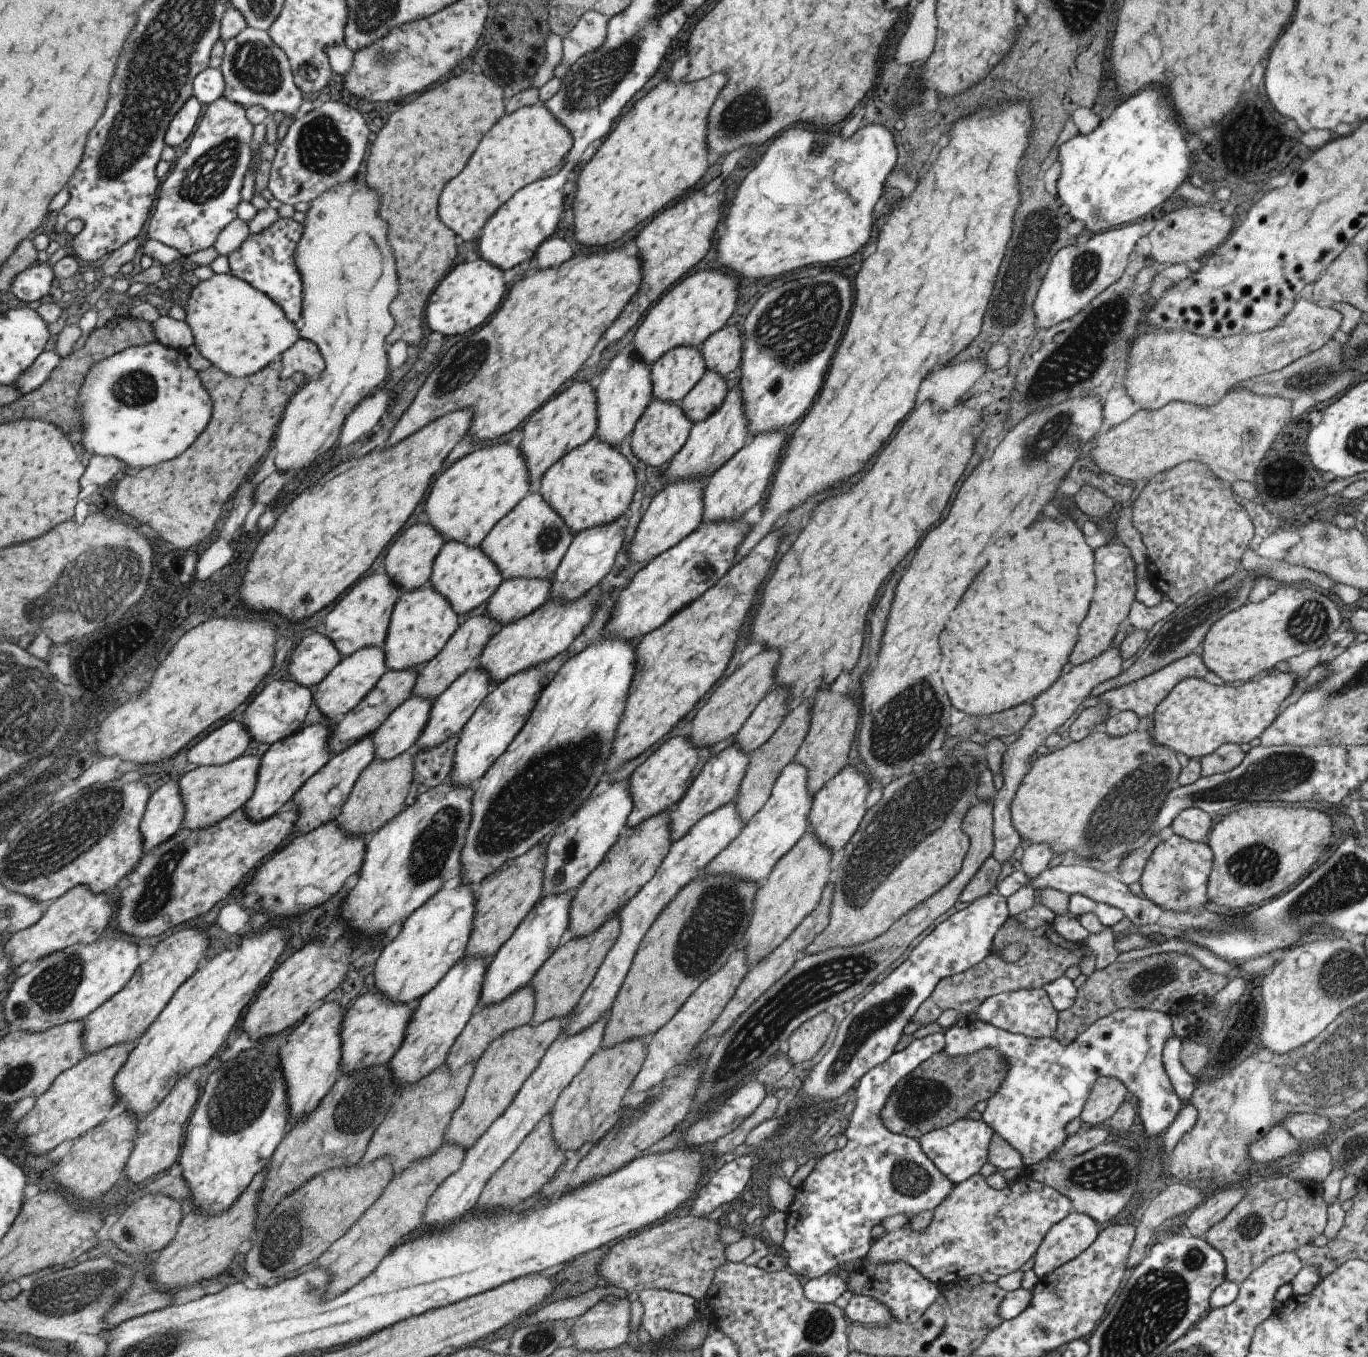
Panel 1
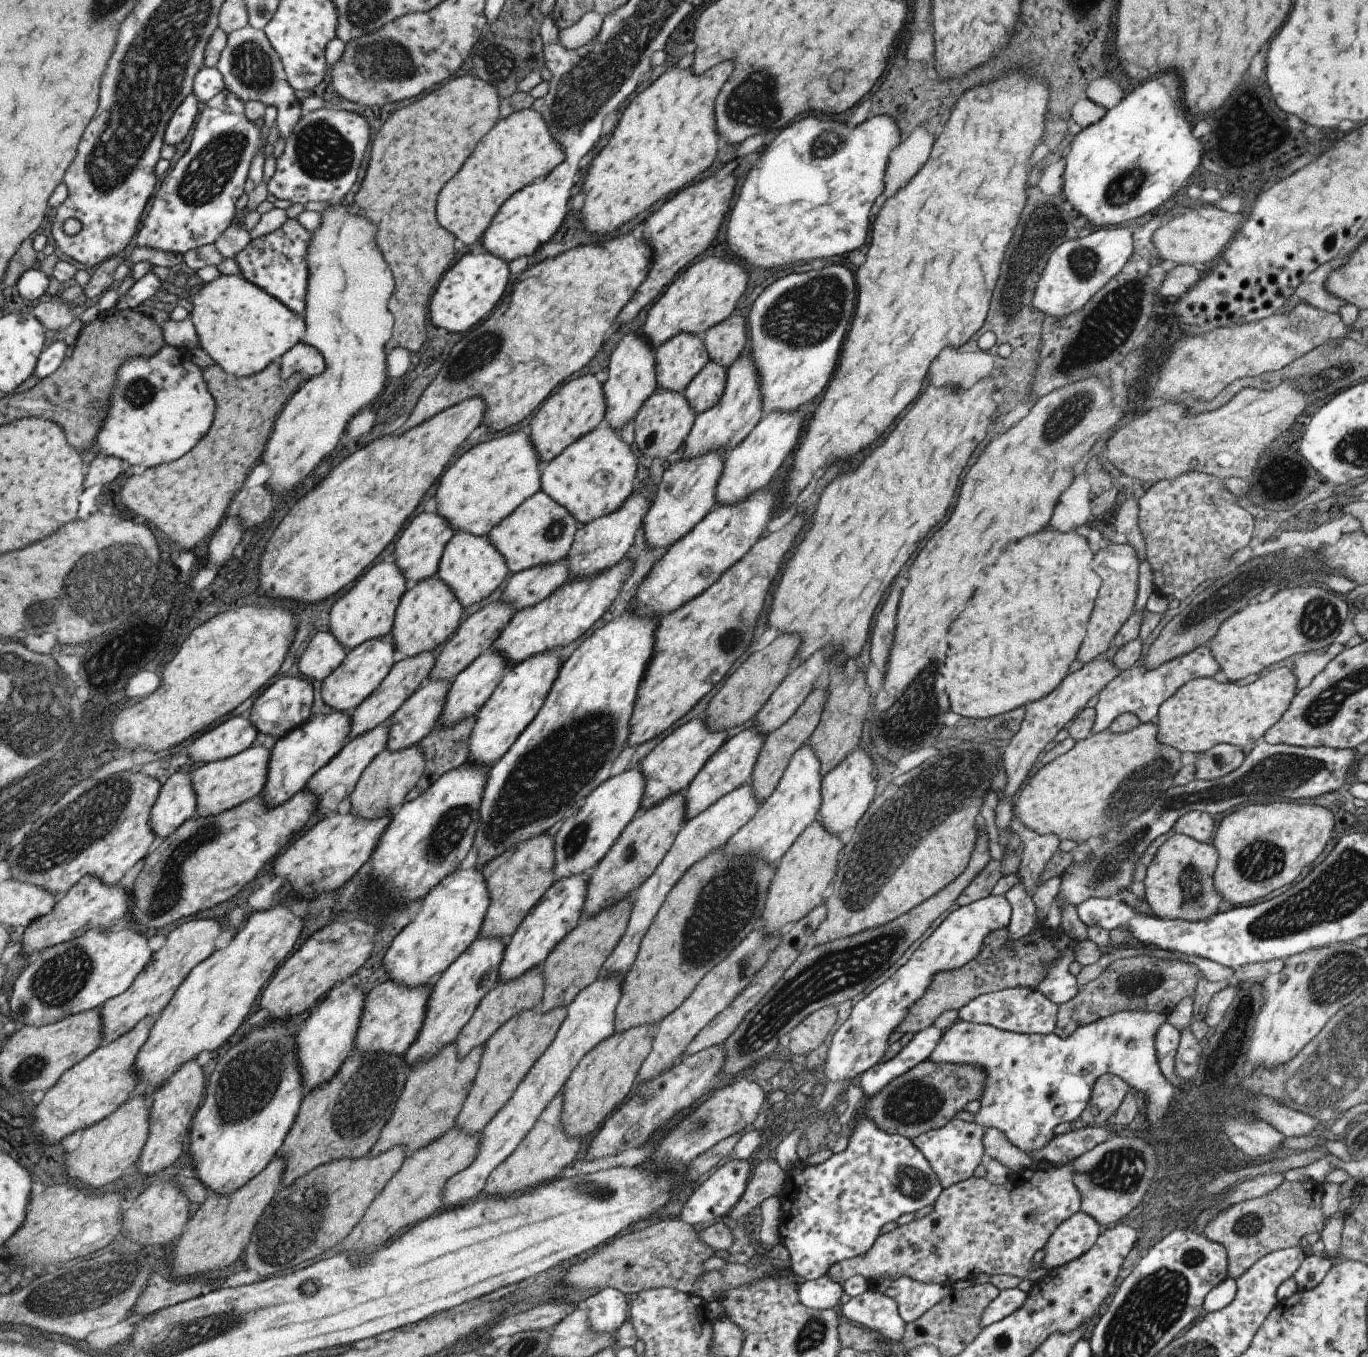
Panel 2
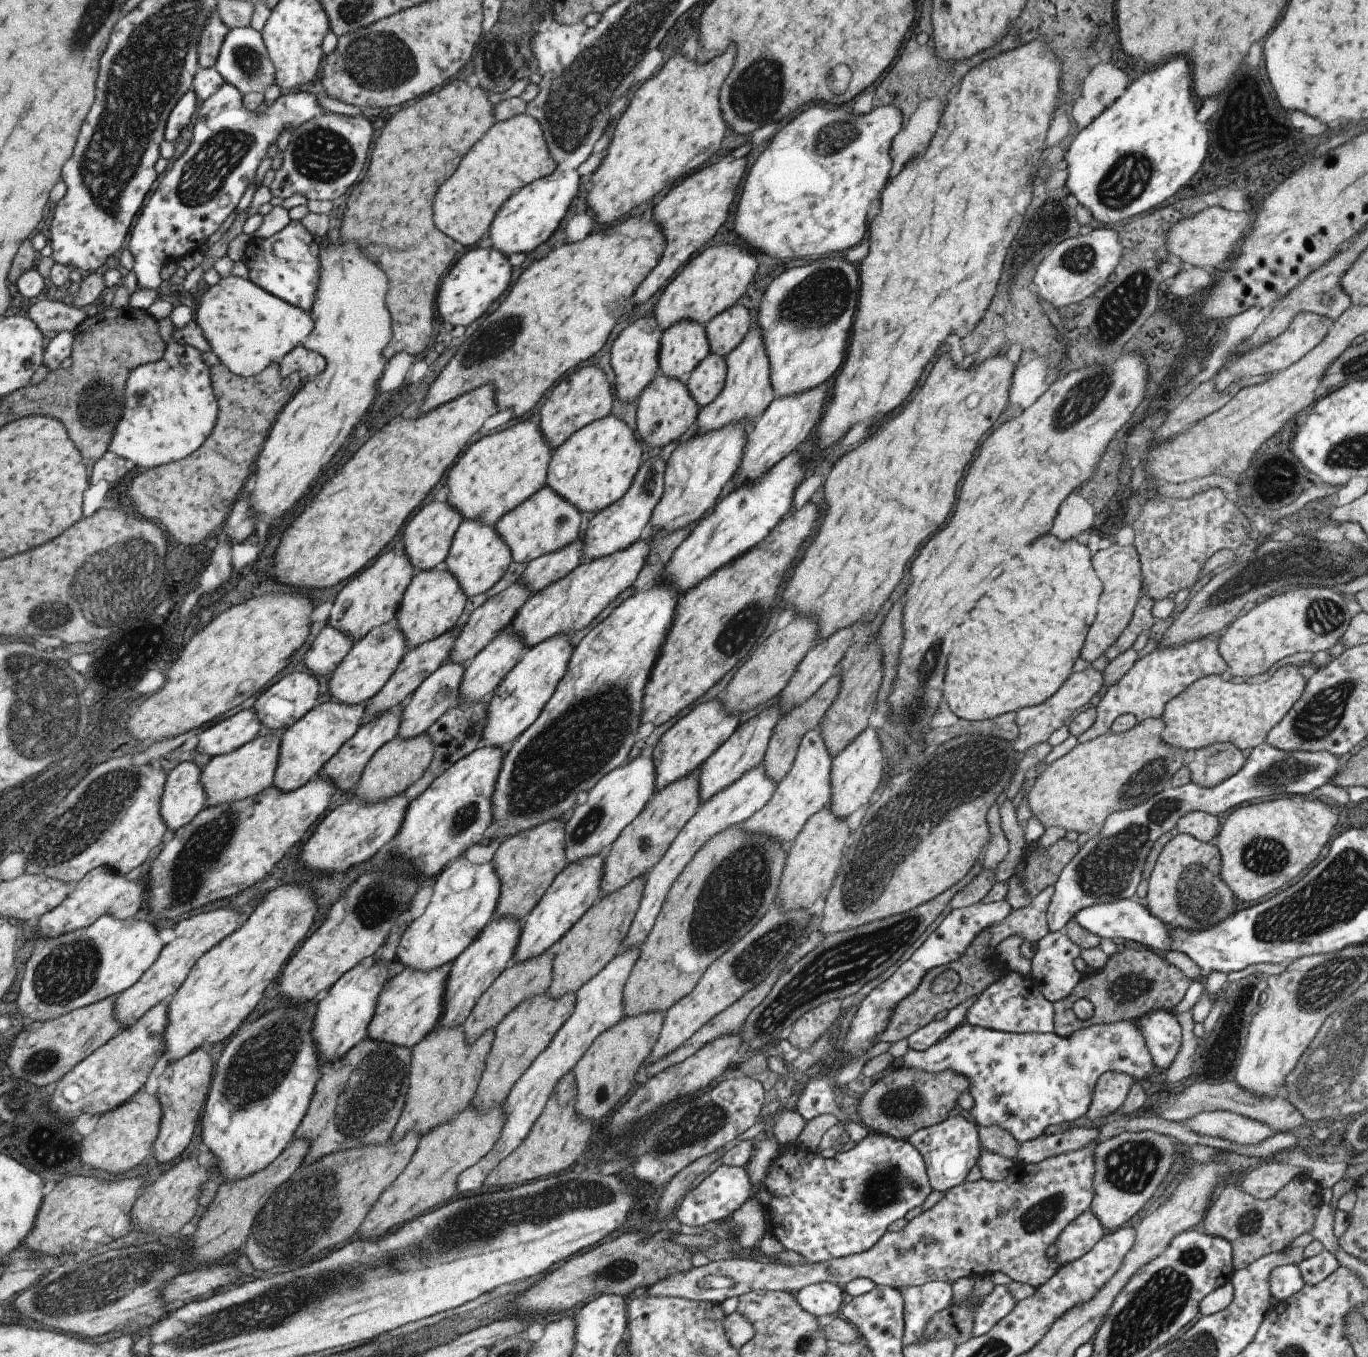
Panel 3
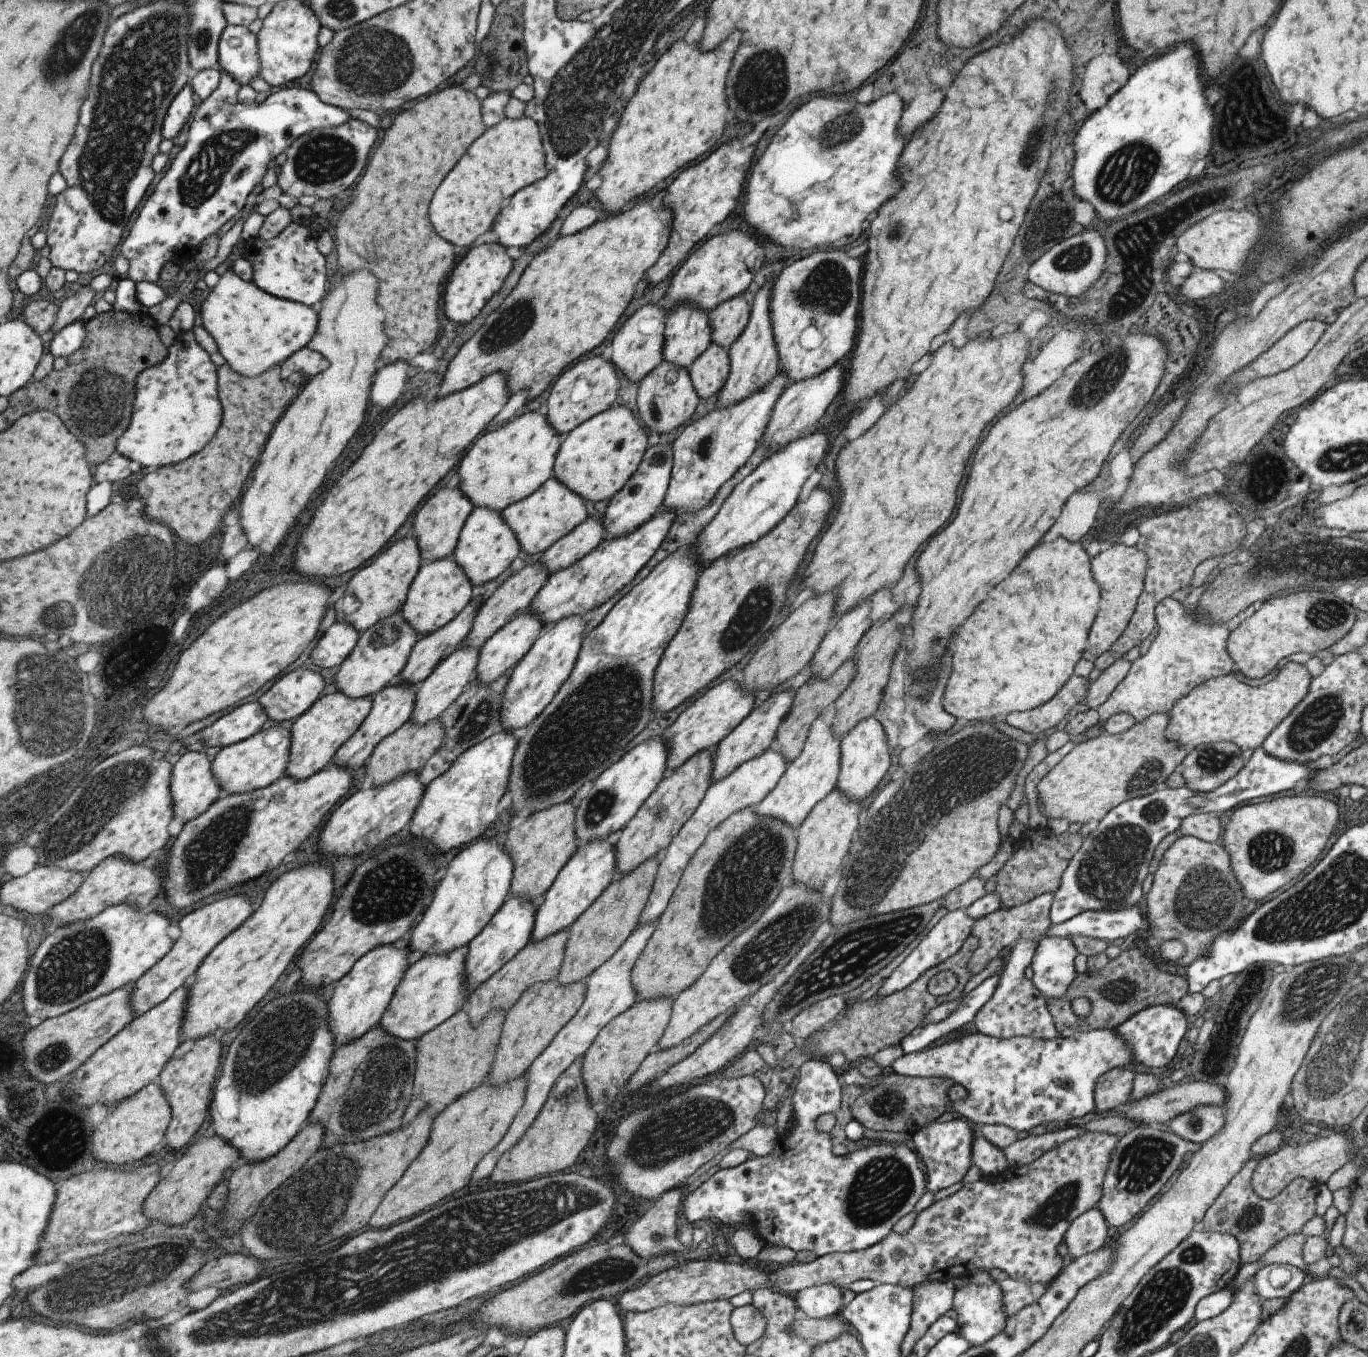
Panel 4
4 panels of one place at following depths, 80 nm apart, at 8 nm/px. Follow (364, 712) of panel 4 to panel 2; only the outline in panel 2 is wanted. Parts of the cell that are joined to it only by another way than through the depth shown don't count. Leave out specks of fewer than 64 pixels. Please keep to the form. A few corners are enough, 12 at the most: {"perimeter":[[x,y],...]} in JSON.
{"perimeter":[[314,714],[276,741],[260,795],[276,809],[346,743],[348,716]]}

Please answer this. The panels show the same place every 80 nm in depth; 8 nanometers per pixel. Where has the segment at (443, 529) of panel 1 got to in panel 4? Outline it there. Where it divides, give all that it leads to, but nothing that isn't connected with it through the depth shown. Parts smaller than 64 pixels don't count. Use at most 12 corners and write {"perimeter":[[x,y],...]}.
{"perimeter":[[533,412],[463,454],[458,489],[500,513],[552,476],[561,440]]}

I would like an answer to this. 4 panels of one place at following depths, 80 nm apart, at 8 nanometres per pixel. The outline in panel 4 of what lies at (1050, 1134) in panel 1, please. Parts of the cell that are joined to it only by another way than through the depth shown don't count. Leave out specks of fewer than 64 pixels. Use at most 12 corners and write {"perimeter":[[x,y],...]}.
{"perimeter":[[1113,1029],[956,1033],[891,1064],[967,1091],[959,1116],[1030,1134],[1094,1110],[1132,1062]]}

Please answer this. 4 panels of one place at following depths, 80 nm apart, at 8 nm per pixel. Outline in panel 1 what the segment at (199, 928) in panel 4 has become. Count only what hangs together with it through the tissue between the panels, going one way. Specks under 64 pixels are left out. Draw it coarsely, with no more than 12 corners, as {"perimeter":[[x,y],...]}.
{"perimeter":[[211,933],[157,944],[87,1023],[89,1055],[139,1040],[201,968]]}

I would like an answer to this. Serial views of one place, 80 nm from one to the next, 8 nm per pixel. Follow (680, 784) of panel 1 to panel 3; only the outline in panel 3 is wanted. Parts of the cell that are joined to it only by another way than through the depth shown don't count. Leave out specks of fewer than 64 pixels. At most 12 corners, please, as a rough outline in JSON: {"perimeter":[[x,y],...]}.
{"perimeter":[[714,699],[693,708],[648,752],[654,790],[691,775],[736,729]]}

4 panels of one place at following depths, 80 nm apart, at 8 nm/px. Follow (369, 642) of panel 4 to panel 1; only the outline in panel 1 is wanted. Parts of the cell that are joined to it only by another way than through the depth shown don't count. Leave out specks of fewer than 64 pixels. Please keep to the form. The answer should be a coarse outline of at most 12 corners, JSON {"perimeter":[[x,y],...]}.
{"perimeter":[[380,647],[344,656],[315,686],[331,724],[353,710],[387,670]]}

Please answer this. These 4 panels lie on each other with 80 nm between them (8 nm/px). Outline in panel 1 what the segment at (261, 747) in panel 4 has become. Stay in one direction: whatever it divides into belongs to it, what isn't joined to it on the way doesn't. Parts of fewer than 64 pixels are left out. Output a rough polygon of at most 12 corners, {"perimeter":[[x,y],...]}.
{"perimeter":[[263,756],[179,778],[184,824],[208,829],[255,794]]}

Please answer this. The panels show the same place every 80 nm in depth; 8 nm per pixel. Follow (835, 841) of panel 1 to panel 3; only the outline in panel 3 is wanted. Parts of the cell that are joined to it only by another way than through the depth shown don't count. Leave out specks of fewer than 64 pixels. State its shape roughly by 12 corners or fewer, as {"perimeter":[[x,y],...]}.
{"perimeter":[[869,726],[833,760],[828,809],[871,803],[883,760]]}

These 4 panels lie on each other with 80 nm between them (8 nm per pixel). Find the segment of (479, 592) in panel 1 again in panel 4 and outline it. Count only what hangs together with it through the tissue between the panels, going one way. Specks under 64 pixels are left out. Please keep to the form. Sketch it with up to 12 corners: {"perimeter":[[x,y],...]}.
{"perimeter":[[475,507],[451,556],[474,587],[513,562],[517,539]]}

